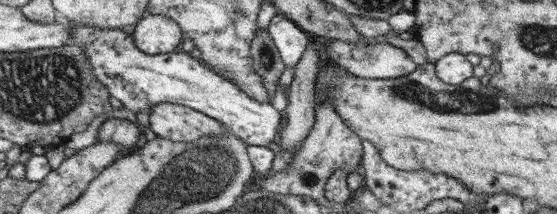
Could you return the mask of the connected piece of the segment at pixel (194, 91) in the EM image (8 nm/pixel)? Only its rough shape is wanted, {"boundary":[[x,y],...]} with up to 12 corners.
{"boundary":[[120,29],[72,31],[134,113],[205,112],[268,146],[285,114],[186,52],[149,55]]}

